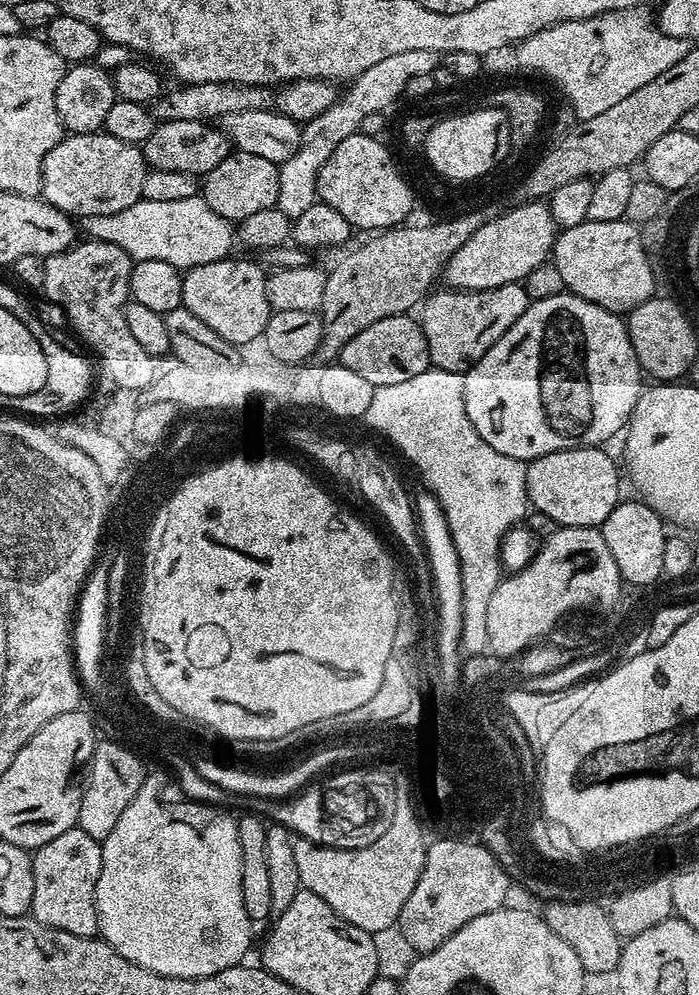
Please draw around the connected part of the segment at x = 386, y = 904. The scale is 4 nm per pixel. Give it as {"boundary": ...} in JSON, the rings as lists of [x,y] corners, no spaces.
{"boundary":[[[397,803],[390,830],[363,848],[327,848],[327,843],[297,839],[294,859],[301,885],[318,894],[340,917],[362,930],[374,933],[397,923],[400,911],[418,883],[427,858],[422,820],[411,803]]]}

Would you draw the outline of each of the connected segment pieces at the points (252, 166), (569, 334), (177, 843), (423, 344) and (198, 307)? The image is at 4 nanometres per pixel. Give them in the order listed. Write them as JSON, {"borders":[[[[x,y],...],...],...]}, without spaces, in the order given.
{"borders":[[[[233,151],[202,180],[202,198],[214,214],[230,222],[239,222],[258,210],[277,207],[279,201],[279,167],[257,154]]],[[[565,290],[554,297],[531,301],[528,309],[518,318],[518,322],[514,322],[514,326],[510,326],[510,330],[506,330],[506,334],[502,334],[502,338],[498,338],[498,342],[494,342],[494,346],[490,346],[490,350],[486,350],[486,354],[482,354],[482,358],[477,364],[472,365],[467,372],[463,373],[466,414],[470,418],[474,430],[478,430],[480,437],[490,446],[494,446],[494,450],[498,450],[498,454],[506,454],[521,462],[537,460],[546,454],[554,454],[558,450],[595,448],[607,445],[606,442],[611,436],[616,436],[619,432],[621,435],[625,431],[642,391],[640,376],[642,377],[642,369],[634,354],[634,346],[628,337],[627,323],[617,313],[608,312],[602,306],[584,300],[580,296],[574,296]]],[[[152,778],[145,779],[144,784],[134,794],[130,806],[122,810],[122,818],[118,818],[114,830],[101,843],[102,874],[98,874],[98,890],[96,905],[100,915],[99,935],[118,954],[138,962],[138,966],[146,966],[146,970],[154,970],[158,974],[170,974],[170,978],[202,978],[206,974],[218,974],[218,970],[226,970],[226,966],[245,963],[248,951],[252,948],[252,928],[254,922],[250,914],[246,914],[246,902],[242,898],[242,846],[238,838],[238,820],[234,815],[224,812],[223,807],[199,802],[183,802],[184,804],[167,804],[160,800],[160,792]]],[[[408,314],[382,318],[366,326],[342,346],[338,360],[345,368],[354,370],[355,374],[378,388],[394,386],[394,382],[406,382],[430,366],[428,343],[420,328],[420,321]]],[[[225,258],[218,262],[187,269],[184,277],[183,307],[190,309],[210,330],[220,328],[226,342],[243,346],[251,340],[259,341],[270,315],[266,294],[266,272],[248,260]]]]}

